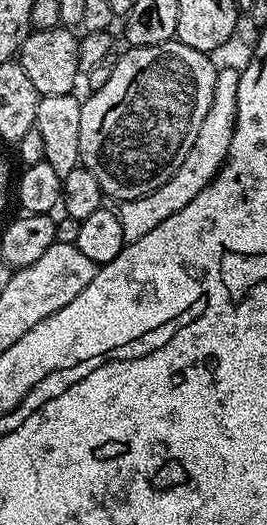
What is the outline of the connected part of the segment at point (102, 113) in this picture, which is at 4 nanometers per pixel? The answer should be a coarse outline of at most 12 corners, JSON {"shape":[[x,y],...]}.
{"shape":[[130,47],[82,99],[81,166],[139,199],[180,169],[218,67]]}

